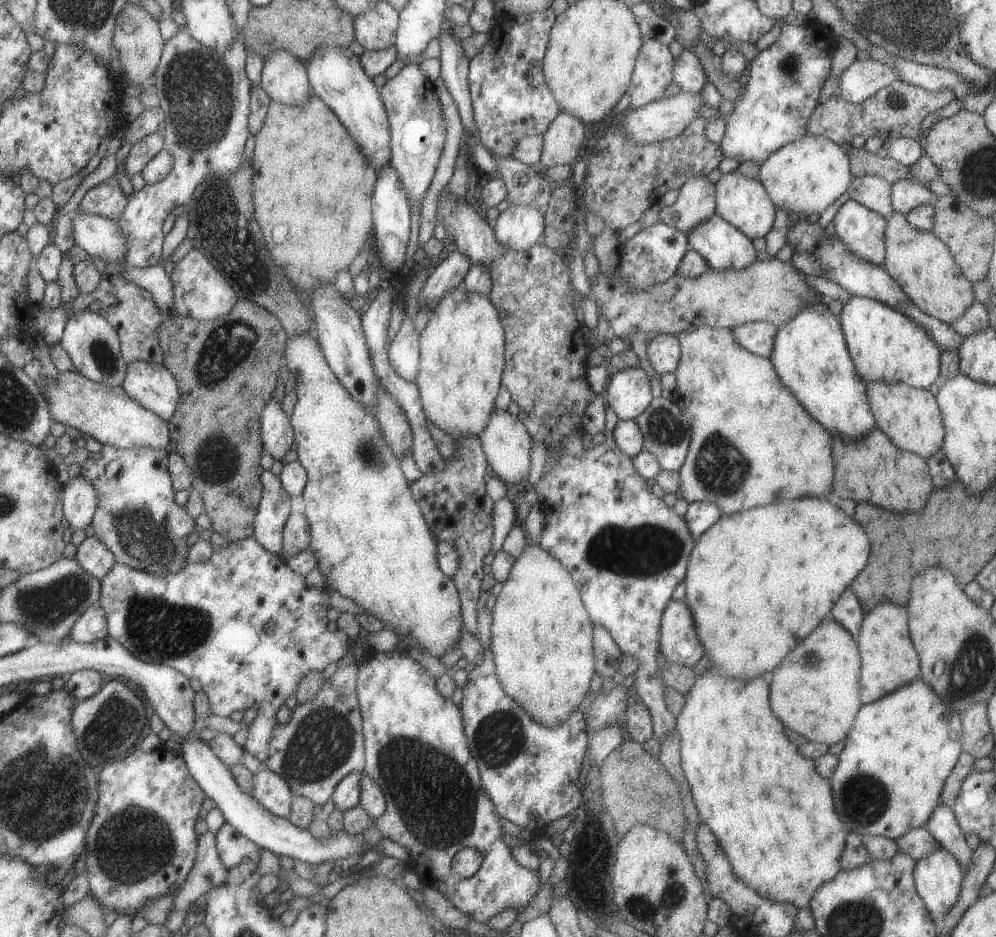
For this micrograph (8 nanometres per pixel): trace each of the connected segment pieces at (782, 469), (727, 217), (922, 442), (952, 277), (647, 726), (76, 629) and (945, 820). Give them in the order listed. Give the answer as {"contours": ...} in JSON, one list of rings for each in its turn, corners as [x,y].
{"contours":[[[[697,326],[691,332],[683,332],[675,335],[680,345],[680,355],[678,366],[675,370],[676,388],[673,393],[673,402],[681,410],[683,416],[690,426],[690,442],[685,461],[677,472],[679,474],[679,490],[675,492],[677,499],[683,499],[686,503],[709,502],[715,504],[721,515],[733,514],[733,512],[743,512],[753,506],[765,506],[765,504],[777,504],[781,500],[791,500],[791,498],[803,498],[803,496],[817,496],[817,498],[832,499],[832,479],[833,479],[833,458],[831,458],[831,437],[827,430],[807,414],[805,408],[797,398],[791,394],[777,377],[771,362],[767,358],[752,354],[742,348],[733,338],[731,329],[709,328],[709,326]]],[[[738,170],[721,174],[715,184],[714,204],[715,213],[751,241],[755,238],[764,238],[773,226],[776,209],[769,200],[765,188],[757,180],[748,178],[745,174],[741,175]]],[[[865,380],[863,386],[876,428],[879,428],[897,448],[917,454],[925,460],[941,450],[943,424],[937,402],[931,392],[926,389],[909,388],[899,382],[879,380]]],[[[891,212],[891,216],[885,218],[883,234],[885,257],[882,268],[923,314],[951,325],[957,316],[962,316],[971,307],[974,300],[972,283],[963,277],[941,240],[931,232],[913,228],[899,212]]],[[[632,688],[628,689],[628,694],[629,700],[627,700],[627,710],[625,710],[625,728],[629,732],[631,741],[642,745],[653,738],[649,710],[639,700],[639,696],[634,694]]],[[[98,602],[91,604],[71,626],[68,635],[73,642],[93,643],[108,637],[105,614]]],[[[941,798],[937,800],[935,809],[931,812],[922,828],[930,836],[933,836],[933,839],[940,847],[947,850],[955,858],[961,868],[961,873],[965,872],[965,868],[971,864],[972,851],[965,843],[964,834],[961,834],[961,830],[957,826],[952,808],[943,806]]]]}

